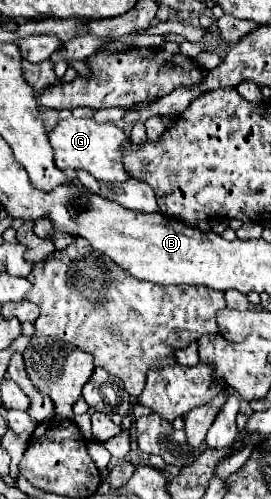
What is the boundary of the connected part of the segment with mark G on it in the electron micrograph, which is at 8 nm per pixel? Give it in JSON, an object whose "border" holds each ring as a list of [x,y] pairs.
{"border":[[[67,118],[61,120],[51,132],[49,132],[49,142],[55,154],[55,164],[59,170],[87,170],[91,172],[97,180],[103,182],[123,182],[129,178],[129,174],[123,168],[121,162],[121,144],[127,136],[123,130],[119,130],[115,124],[99,124],[95,120],[77,120],[77,118]]]}

